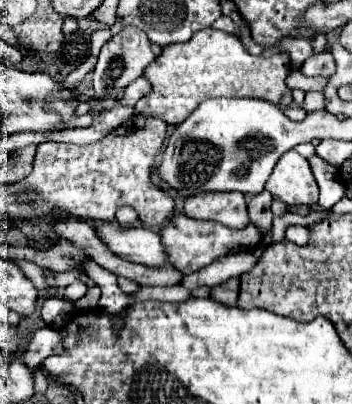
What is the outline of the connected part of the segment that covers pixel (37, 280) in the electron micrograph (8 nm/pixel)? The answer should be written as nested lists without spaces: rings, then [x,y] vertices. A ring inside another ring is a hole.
[[[16,260],[16,266],[20,266],[20,270],[24,272],[24,276],[36,286],[38,290],[38,296],[44,298],[46,292],[48,292],[48,284],[46,284],[46,276],[44,276],[44,270],[40,266],[36,266],[34,262],[28,262],[28,260]]]

